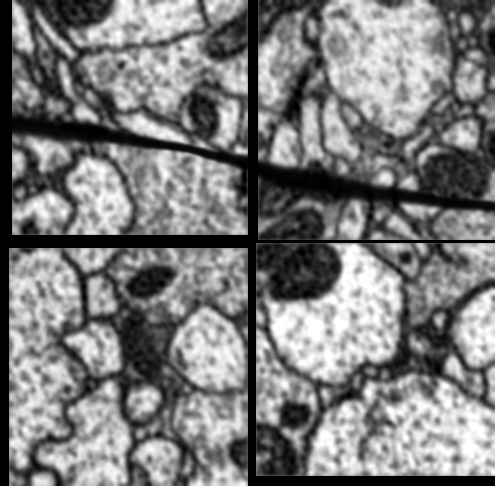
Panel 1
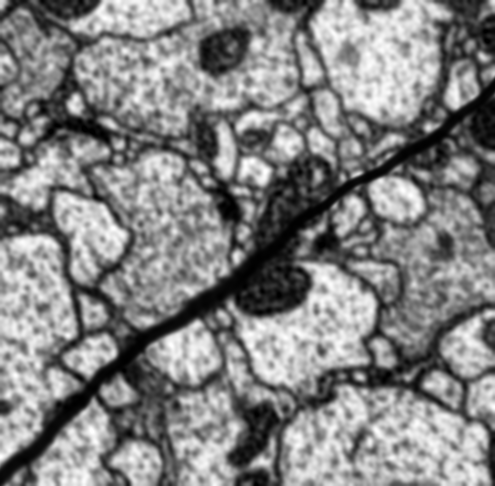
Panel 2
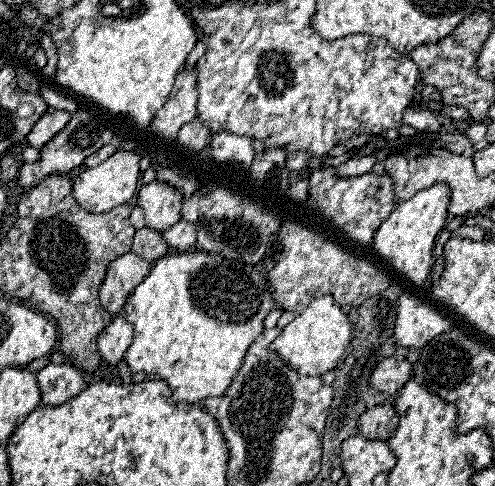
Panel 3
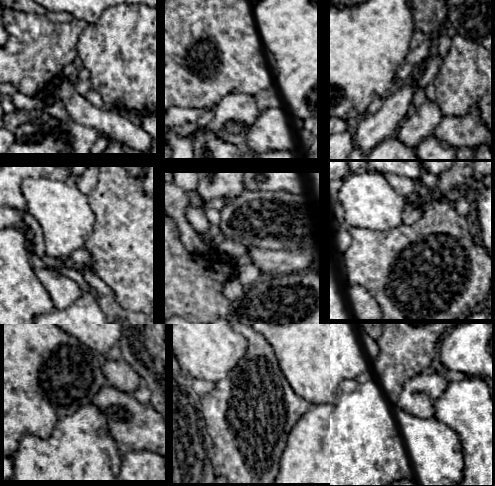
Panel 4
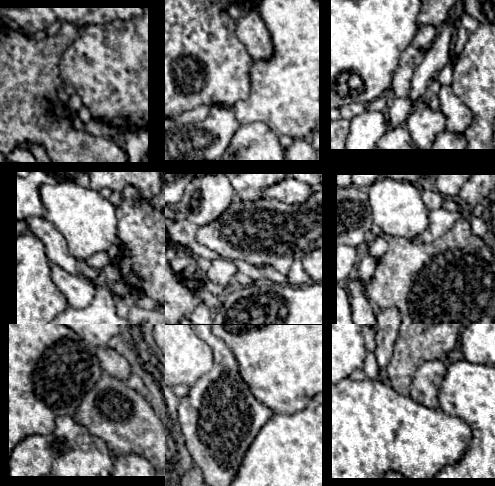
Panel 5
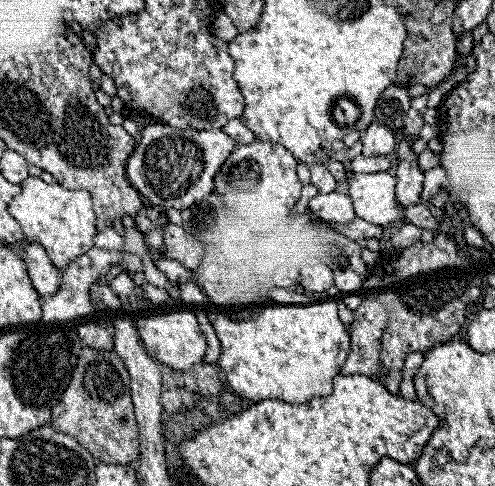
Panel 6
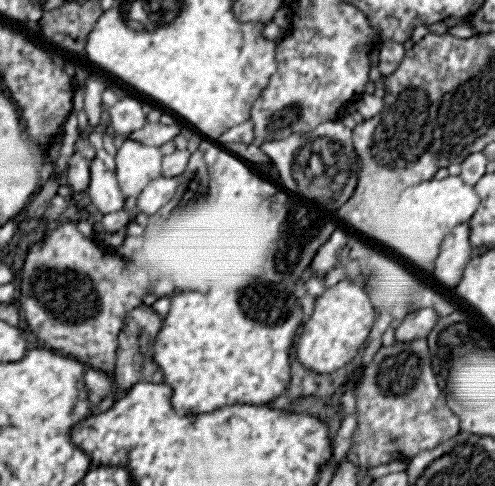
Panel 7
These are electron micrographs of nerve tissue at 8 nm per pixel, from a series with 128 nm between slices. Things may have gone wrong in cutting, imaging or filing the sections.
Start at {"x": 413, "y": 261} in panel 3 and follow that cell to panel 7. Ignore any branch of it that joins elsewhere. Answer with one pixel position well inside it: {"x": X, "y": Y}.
{"x": 423, "y": 216}

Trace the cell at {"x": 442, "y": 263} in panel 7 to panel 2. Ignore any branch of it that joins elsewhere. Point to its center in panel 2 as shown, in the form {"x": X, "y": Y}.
{"x": 94, "y": 312}

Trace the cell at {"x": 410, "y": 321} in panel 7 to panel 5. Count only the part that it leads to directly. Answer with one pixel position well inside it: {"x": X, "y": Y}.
{"x": 112, "y": 364}

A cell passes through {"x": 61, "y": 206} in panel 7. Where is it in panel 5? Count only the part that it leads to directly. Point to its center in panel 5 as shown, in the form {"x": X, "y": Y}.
{"x": 397, "y": 206}

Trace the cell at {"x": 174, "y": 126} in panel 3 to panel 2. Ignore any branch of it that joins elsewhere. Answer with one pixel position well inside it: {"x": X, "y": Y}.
{"x": 328, "y": 106}

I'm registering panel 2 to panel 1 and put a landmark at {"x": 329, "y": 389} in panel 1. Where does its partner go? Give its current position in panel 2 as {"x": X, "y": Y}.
{"x": 309, "y": 397}

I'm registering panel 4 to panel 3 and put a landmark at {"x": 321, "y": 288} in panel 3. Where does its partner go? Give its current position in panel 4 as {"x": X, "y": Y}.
{"x": 185, "y": 312}

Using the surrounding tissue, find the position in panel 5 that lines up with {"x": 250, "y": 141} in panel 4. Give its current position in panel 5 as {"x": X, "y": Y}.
{"x": 234, "y": 150}

